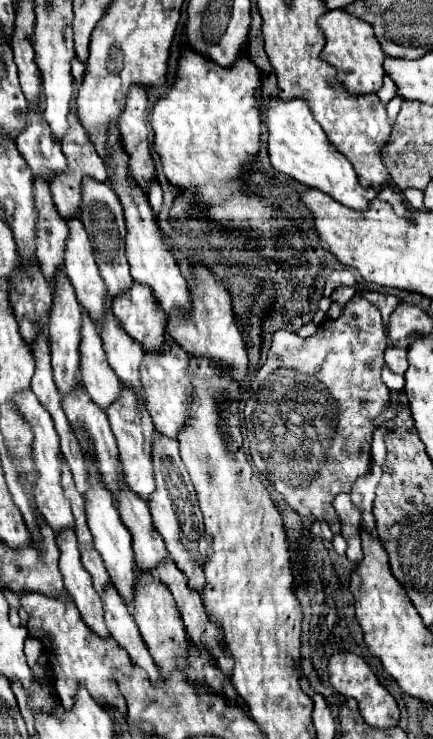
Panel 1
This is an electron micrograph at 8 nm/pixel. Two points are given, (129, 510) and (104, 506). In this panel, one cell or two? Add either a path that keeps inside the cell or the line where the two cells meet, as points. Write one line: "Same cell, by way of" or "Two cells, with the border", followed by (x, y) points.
Two cells, with the border (115, 499), (116, 504), (118, 504), (121, 521), (132, 535), (136, 568), (140, 573)

